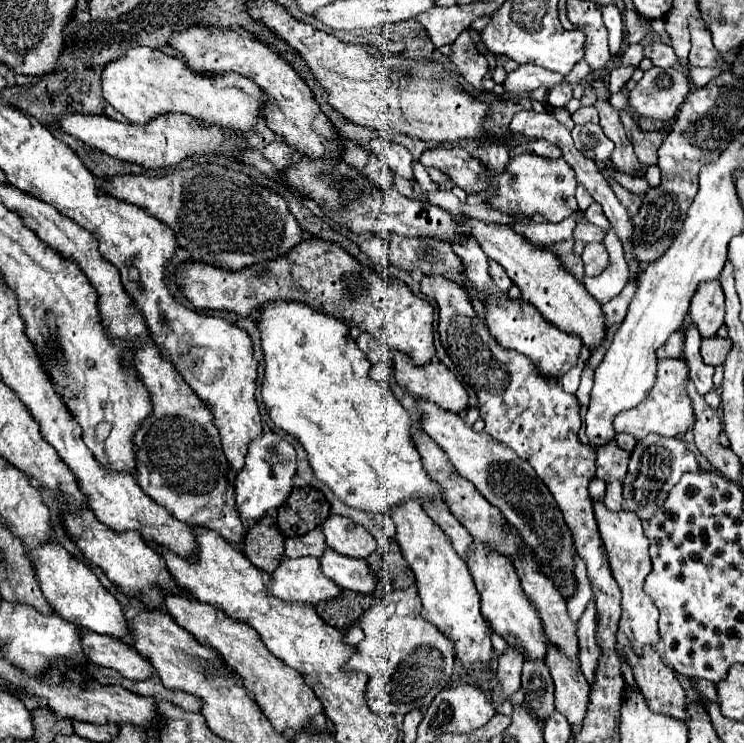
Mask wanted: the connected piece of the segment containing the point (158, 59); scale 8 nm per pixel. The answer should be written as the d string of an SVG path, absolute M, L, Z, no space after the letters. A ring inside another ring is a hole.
M131 47L125 55L107 63L101 71L101 95L131 123L147 123L165 111L181 111L207 125L217 123L223 129L243 133L257 123L259 109L265 101L263 91L247 77L235 73L221 77L195 75L181 65L181 59L151 47Z

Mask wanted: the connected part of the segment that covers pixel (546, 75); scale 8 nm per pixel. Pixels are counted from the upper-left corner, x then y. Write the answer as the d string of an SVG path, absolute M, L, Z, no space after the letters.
M521 65L519 69L515 69L513 73L507 75L503 85L505 85L507 93L519 95L519 93L535 91L541 85L551 89L555 85L561 85L563 81L565 81L565 77L561 73L553 73L553 71L543 69L539 65Z

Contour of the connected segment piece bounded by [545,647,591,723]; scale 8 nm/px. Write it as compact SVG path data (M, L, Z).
M549 647L545 663L555 681L557 711L565 715L569 723L583 723L589 707L591 685L585 681L579 663L569 661L563 653L557 653L557 649L553 647Z

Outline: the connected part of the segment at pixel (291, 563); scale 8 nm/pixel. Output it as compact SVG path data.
M281 557L277 569L271 573L267 589L281 601L319 603L341 593L339 585L323 575L317 557Z

